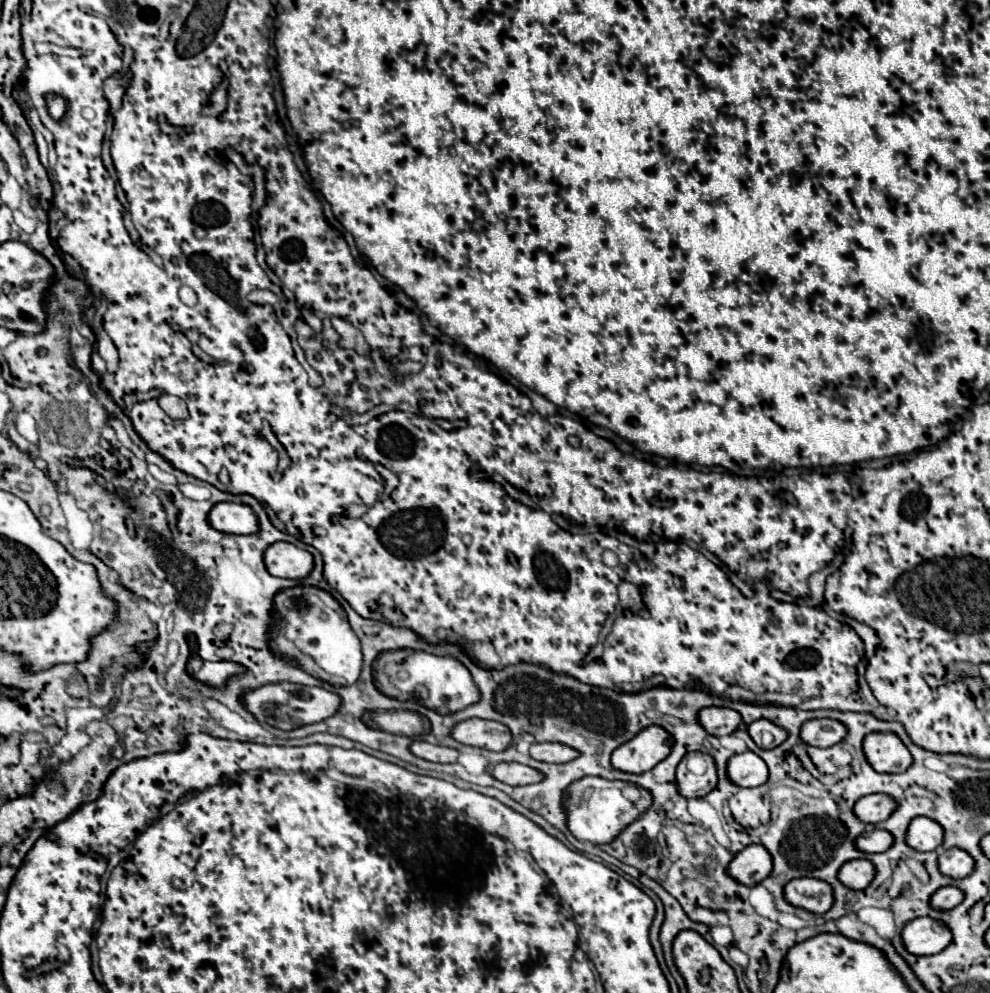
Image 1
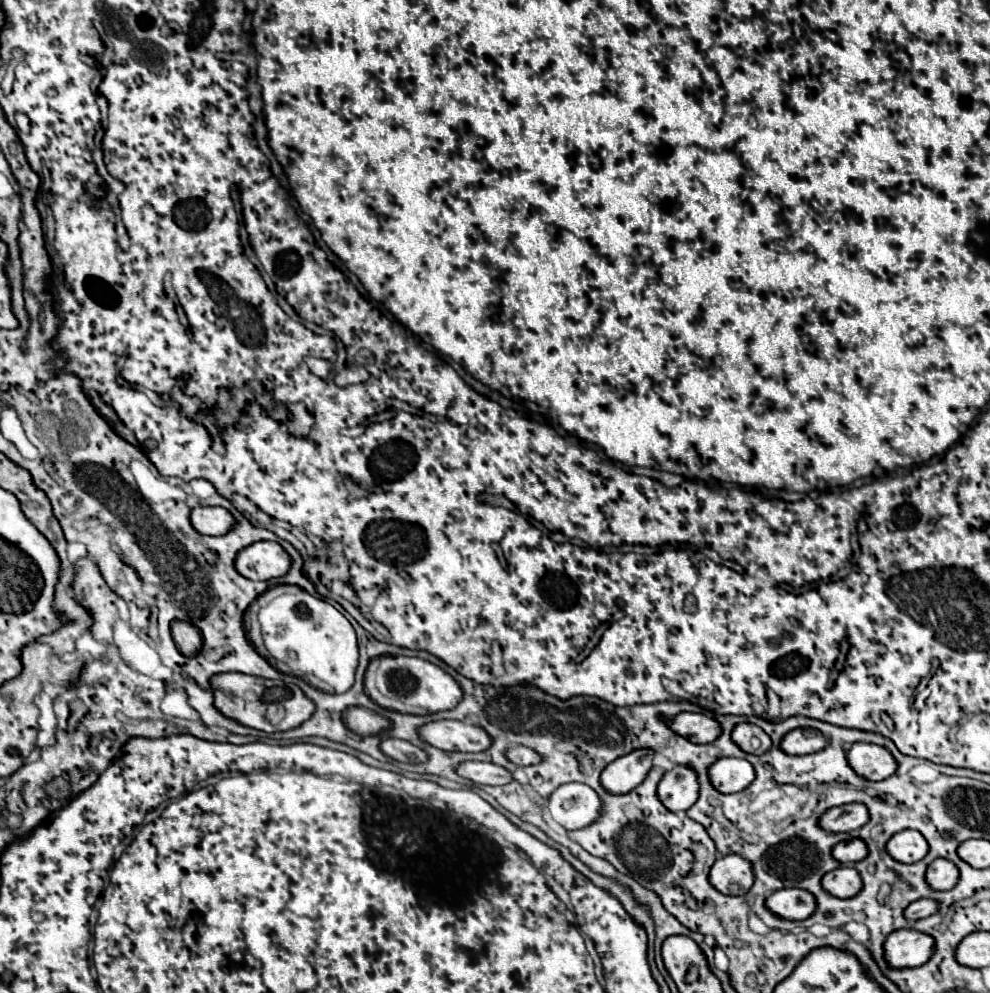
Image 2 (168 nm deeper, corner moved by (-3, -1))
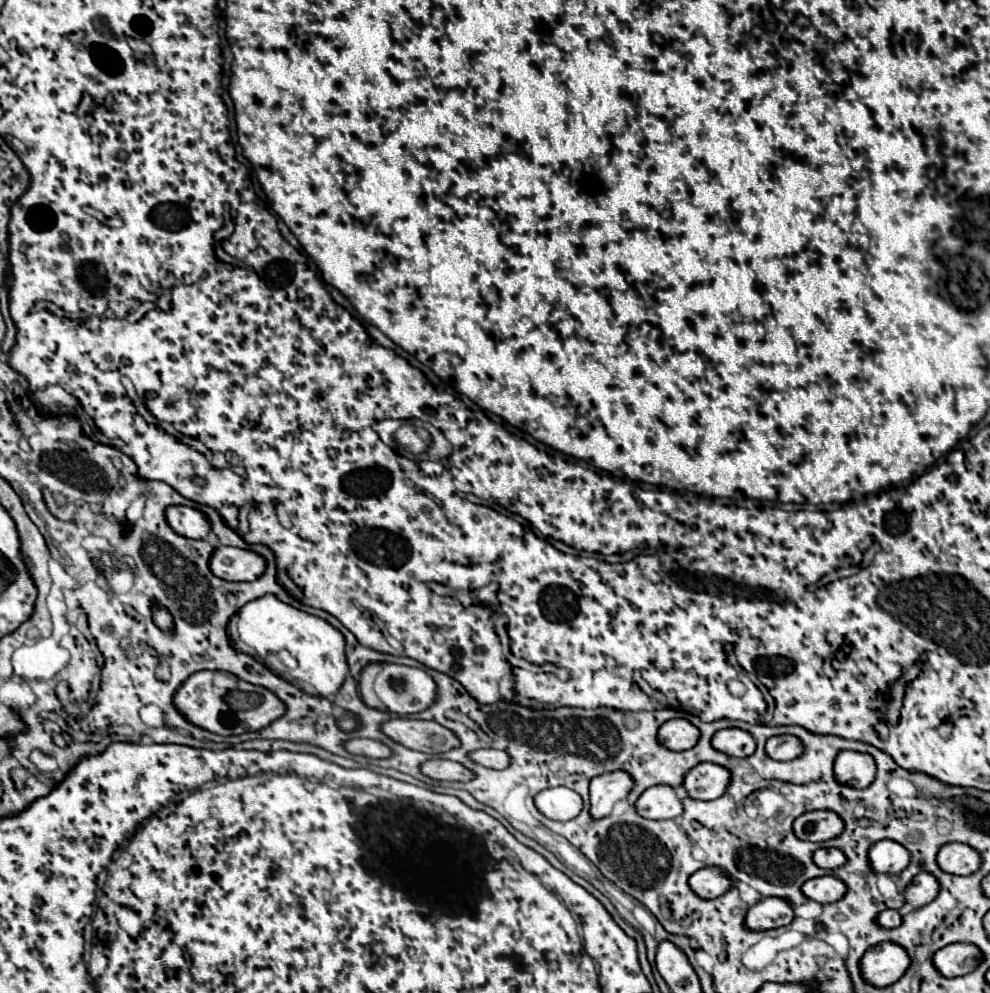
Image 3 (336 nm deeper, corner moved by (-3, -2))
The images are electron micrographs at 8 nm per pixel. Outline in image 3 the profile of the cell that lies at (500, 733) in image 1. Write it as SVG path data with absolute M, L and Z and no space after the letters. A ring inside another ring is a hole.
M389 719L381 723L381 733L407 749L421 751L427 755L439 755L459 745L459 739L435 721Z

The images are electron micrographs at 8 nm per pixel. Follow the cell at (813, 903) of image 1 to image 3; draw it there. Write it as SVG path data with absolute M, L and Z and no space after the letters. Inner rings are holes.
M779 897L761 899L745 915L745 927L749 931L769 931L785 927L793 921L793 907Z

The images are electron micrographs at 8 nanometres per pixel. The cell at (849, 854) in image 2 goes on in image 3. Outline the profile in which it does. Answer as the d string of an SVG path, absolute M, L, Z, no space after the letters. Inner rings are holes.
M819 849L813 855L813 863L823 869L837 869L847 863L847 857L839 849Z

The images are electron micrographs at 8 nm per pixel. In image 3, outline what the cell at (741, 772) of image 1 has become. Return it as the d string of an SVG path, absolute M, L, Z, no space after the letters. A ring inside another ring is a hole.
M699 763L683 775L683 787L691 799L713 801L725 793L731 777L725 767L715 763Z

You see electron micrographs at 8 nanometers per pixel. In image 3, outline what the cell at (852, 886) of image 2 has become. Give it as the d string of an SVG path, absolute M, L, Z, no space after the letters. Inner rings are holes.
M817 877L817 879L805 881L801 891L807 899L825 905L825 903L833 903L833 901L841 899L845 895L847 887L837 877Z

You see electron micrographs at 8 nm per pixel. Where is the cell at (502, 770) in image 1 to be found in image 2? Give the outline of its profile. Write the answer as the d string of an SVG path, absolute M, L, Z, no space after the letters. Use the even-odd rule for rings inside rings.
M463 762L457 772L475 784L509 784L513 778L509 770L493 762Z

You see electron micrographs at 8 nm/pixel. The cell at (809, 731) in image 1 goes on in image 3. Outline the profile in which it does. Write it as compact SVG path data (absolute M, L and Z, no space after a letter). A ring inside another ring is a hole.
M779 735L767 739L765 753L775 761L791 761L803 753L803 745L793 735Z

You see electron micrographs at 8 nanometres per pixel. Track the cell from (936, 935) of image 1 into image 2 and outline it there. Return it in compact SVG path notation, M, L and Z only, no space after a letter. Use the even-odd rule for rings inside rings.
M903 928L895 930L885 940L885 958L895 968L923 966L935 950L935 938L929 934Z

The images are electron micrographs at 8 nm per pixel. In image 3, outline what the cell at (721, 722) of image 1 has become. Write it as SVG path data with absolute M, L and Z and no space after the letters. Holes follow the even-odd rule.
M671 719L659 727L659 743L671 751L691 749L699 741L699 731L685 719Z

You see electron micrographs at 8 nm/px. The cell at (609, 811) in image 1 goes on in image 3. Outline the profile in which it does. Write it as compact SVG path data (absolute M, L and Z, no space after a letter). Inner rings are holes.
M553 787L535 795L535 807L553 821L569 821L579 815L583 801L573 789Z

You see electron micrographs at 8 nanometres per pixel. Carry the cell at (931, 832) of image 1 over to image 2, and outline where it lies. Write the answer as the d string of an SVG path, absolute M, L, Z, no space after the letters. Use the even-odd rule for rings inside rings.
M903 830L887 842L887 852L903 864L913 864L927 856L927 840L919 830Z

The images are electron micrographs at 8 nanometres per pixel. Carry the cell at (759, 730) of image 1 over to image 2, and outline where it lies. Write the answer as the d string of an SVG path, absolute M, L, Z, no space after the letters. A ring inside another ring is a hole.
M749 722L737 724L735 730L731 732L731 738L735 744L739 744L739 748L743 748L749 754L757 754L757 756L765 754L773 744L767 732L763 732L759 726L749 724Z

